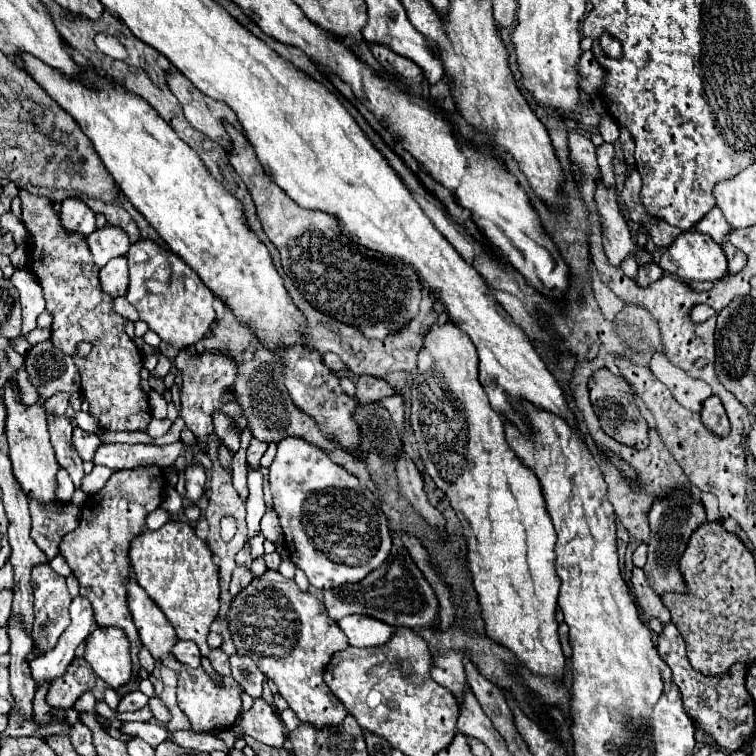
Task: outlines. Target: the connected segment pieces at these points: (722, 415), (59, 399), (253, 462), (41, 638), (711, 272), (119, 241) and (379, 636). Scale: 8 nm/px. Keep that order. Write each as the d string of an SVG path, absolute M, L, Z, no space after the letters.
M710 396L704 406L702 406L702 412L700 412L700 420L702 424L716 436L728 436L730 434L730 422L728 422L728 416L726 416L726 410L720 402L718 396Z
M58 392L58 394L54 394L52 398L48 398L48 400L44 402L46 414L58 414L58 416L66 414L68 398L70 398L70 394L64 394L64 392Z
M252 438L246 454L248 466L252 466L252 468L259 468L259 461L266 451L267 447L268 444L266 444L265 442L261 442L255 438Z
M38 564L32 570L32 588L34 588L34 626L32 626L32 640L36 644L36 652L38 654L46 654L50 652L58 638L62 636L62 632L68 628L70 624L70 614L68 614L68 606L72 602L72 596L68 592L66 586L66 578L56 574L48 564Z
M694 230L682 232L672 246L662 254L660 268L676 274L682 280L710 280L716 282L726 274L726 256L720 244L710 236Z
M110 224L92 232L86 238L86 242L88 242L94 262L98 266L104 266L108 260L112 260L116 256L124 256L130 248L128 234L124 230L118 230L116 226L110 226Z
M364 614L346 616L338 622L338 626L348 636L350 646L356 646L356 648L382 646L394 634L392 626L386 626L386 622L378 622L376 618L370 618Z

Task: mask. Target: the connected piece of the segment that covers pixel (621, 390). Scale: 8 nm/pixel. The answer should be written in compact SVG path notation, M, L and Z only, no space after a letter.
M602 368L602 370L594 372L594 376L588 382L588 388L590 388L590 400L592 400L596 416L600 418L602 430L620 444L626 444L626 446L638 448L638 450L646 450L650 428L634 402L630 384L622 376L614 376L608 368Z

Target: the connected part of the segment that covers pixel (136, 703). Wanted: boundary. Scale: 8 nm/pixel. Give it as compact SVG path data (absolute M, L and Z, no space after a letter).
M134 690L134 692L128 692L120 704L118 704L118 712L136 712L140 708L144 708L148 702L148 696L142 694L140 690Z

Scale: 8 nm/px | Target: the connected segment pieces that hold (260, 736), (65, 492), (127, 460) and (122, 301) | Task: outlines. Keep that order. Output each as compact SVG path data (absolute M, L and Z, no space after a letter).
M254 698L252 708L238 716L238 722L234 722L232 730L252 736L274 748L282 748L284 744L284 724L264 698Z
M60 468L58 470L58 500L68 502L70 496L72 496L72 492L74 492L74 484L72 484L70 476Z
M182 442L166 444L166 446L146 446L146 444L102 444L94 458L94 466L106 466L112 472L132 470L146 464L156 464L160 468L168 468L176 462L182 452Z
M120 296L120 298L116 298L114 300L114 308L116 308L116 312L118 314L122 314L126 320L130 320L130 322L136 322L140 316L138 316L138 310L124 298L124 296Z

